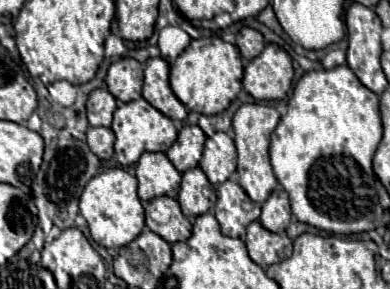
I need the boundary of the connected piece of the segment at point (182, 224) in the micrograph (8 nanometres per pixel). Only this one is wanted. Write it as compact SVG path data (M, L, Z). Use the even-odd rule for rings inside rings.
M166 196L158 197L163 199L164 204L170 208L172 217L166 223L156 223L150 215L146 215L146 225L158 233L164 241L168 243L176 243L176 241L186 241L190 237L192 225L190 221L184 217L184 213L180 211L180 205L176 199Z

